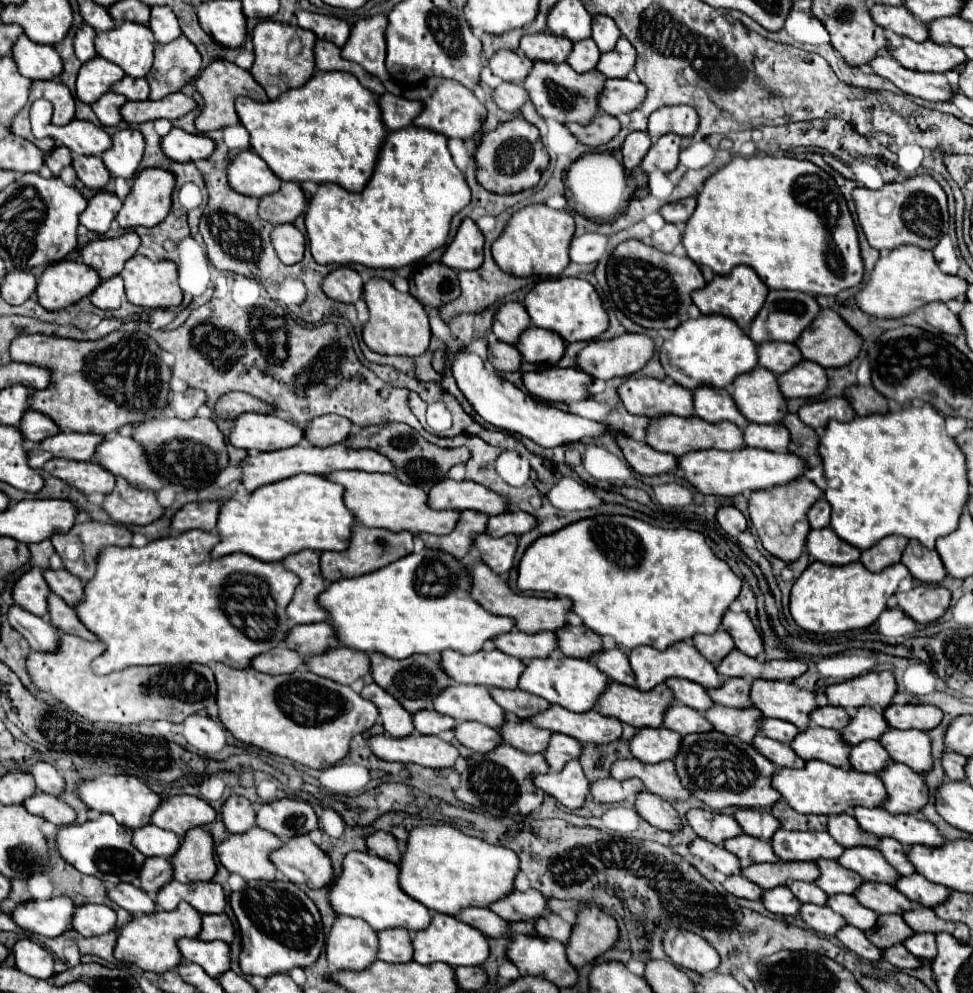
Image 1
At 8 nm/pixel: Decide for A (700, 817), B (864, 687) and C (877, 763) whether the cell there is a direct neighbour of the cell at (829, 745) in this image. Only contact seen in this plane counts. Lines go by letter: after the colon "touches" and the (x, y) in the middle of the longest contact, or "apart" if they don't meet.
A: apart
B: apart
C: touches (849, 758)

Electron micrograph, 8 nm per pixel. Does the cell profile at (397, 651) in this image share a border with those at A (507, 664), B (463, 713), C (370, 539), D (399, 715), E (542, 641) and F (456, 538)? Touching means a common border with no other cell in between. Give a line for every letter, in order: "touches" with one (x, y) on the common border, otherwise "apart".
A: touches (461, 652)
B: apart
C: touches (371, 571)
D: apart
E: touches (503, 633)
F: touches (444, 551)

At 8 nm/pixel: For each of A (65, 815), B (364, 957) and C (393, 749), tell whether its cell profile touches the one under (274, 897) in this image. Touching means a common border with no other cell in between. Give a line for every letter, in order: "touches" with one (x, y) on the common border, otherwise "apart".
A: apart
B: touches (324, 944)
C: apart

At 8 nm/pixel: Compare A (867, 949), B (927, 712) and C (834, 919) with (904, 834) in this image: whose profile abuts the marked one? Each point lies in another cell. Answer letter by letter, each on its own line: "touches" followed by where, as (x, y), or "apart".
A: apart
B: apart
C: apart

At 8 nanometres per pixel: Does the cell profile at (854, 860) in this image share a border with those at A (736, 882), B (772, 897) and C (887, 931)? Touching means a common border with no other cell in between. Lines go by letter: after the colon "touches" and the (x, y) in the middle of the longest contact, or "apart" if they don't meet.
A: apart
B: apart
C: apart

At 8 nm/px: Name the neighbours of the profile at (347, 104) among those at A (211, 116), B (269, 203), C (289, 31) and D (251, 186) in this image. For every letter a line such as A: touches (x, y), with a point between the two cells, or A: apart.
A: touches (251, 99)
B: touches (290, 181)
C: touches (304, 83)
D: touches (266, 164)

